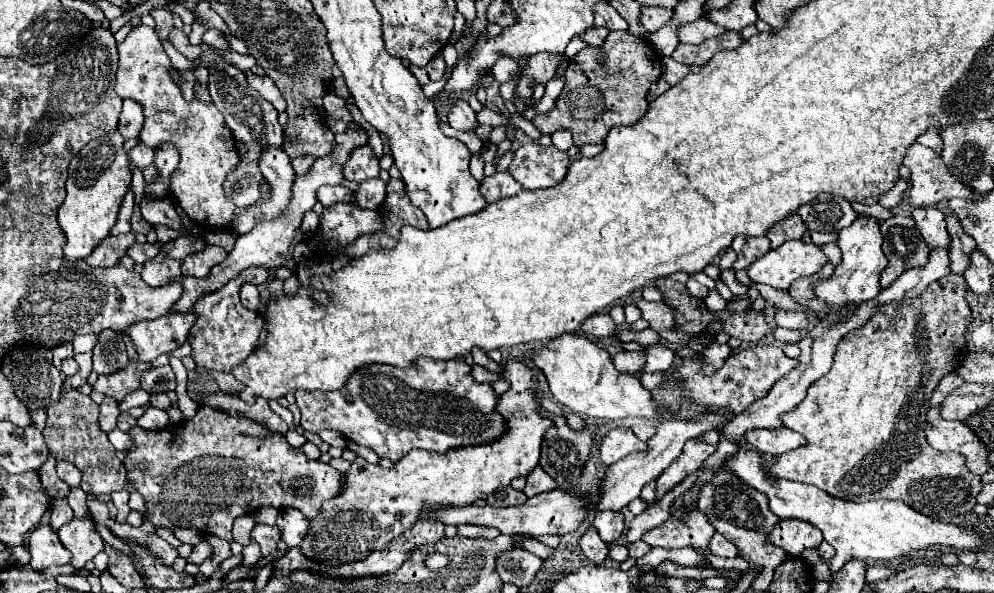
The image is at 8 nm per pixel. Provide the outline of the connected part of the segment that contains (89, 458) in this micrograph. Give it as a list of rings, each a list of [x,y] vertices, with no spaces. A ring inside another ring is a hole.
[[[79,391],[63,393],[61,399],[47,407],[47,427],[43,429],[45,443],[55,459],[73,463],[81,473],[81,489],[93,495],[105,495],[125,489],[125,465],[117,459],[115,447],[109,443],[107,433],[99,427],[99,405]]]

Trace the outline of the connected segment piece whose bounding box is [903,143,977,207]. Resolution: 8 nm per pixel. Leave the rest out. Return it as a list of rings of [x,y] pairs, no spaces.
[[[913,143],[903,159],[903,165],[911,169],[911,187],[907,191],[907,199],[913,207],[937,205],[943,199],[977,199],[967,185],[959,183],[943,165],[939,153],[933,149]]]

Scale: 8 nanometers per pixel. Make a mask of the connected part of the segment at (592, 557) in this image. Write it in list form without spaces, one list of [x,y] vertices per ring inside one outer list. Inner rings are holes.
[[[591,527],[591,529],[579,539],[579,549],[581,549],[581,553],[583,553],[591,563],[595,563],[595,565],[601,565],[601,563],[605,561],[605,557],[607,557],[607,551],[609,551],[607,543],[601,541],[601,537],[597,535],[597,529],[595,529],[595,527]]]

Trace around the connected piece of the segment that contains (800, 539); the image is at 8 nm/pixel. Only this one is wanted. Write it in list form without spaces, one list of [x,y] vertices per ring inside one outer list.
[[[781,519],[769,534],[768,541],[784,549],[787,555],[797,557],[805,549],[819,547],[819,543],[823,541],[823,535],[817,527],[808,522],[798,519]]]

